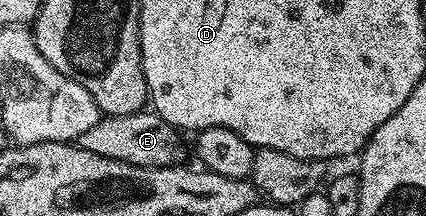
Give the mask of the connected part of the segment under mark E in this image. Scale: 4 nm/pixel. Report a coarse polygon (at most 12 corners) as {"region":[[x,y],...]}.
{"region":[[153,110],[103,115],[76,143],[132,166],[173,168],[179,129]]}

